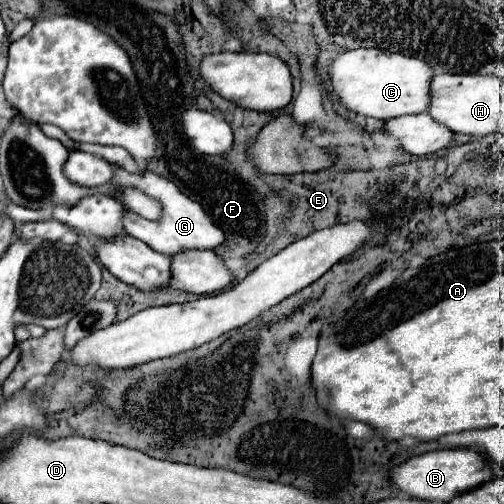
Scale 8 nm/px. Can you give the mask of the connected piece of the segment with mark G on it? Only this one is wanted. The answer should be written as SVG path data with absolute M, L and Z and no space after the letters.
M115 166L115 174L113 180L109 182L109 186L113 188L137 188L143 194L147 194L149 198L155 198L157 202L161 202L163 206L163 214L157 222L145 220L139 214L133 214L131 210L125 208L125 232L133 234L135 238L143 240L147 246L151 246L155 252L161 252L165 256L173 256L177 252L183 250L191 250L191 248L199 248L199 250L213 250L217 246L223 244L225 234L221 232L221 228L217 228L209 216L205 214L205 210L193 202L191 198L187 198L185 194L181 194L181 190L177 190L177 186L173 182L169 182L167 178L161 178L159 174L153 174L151 170L143 170L141 174L129 174L127 170L121 170L121 166Z

